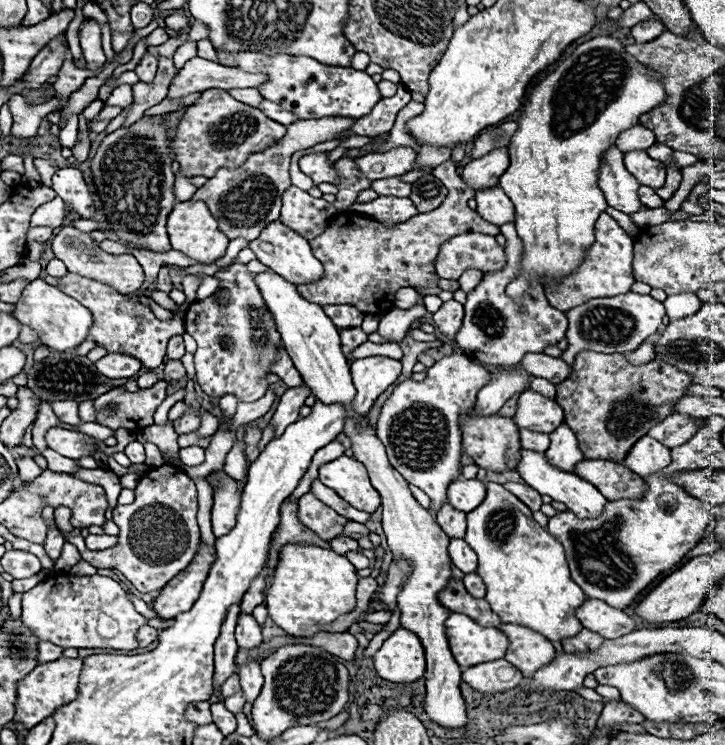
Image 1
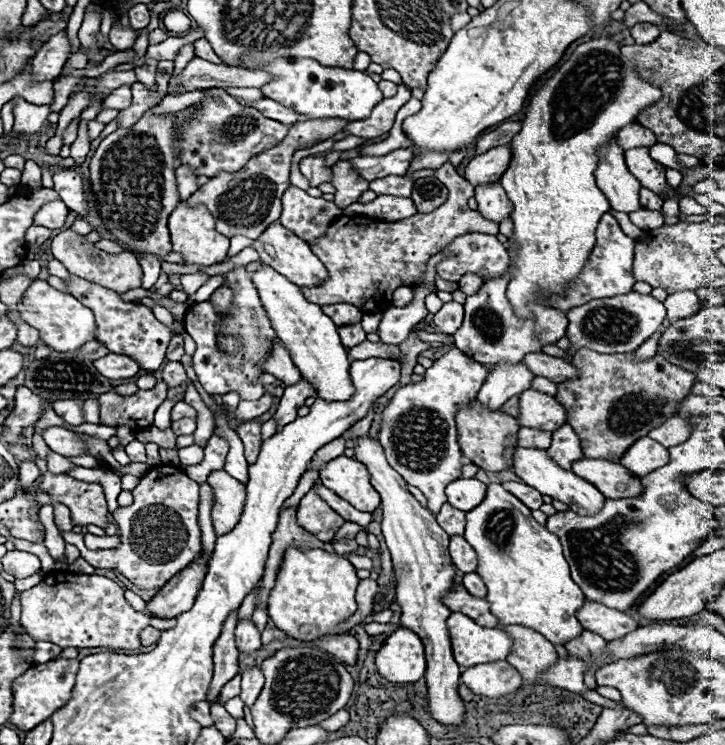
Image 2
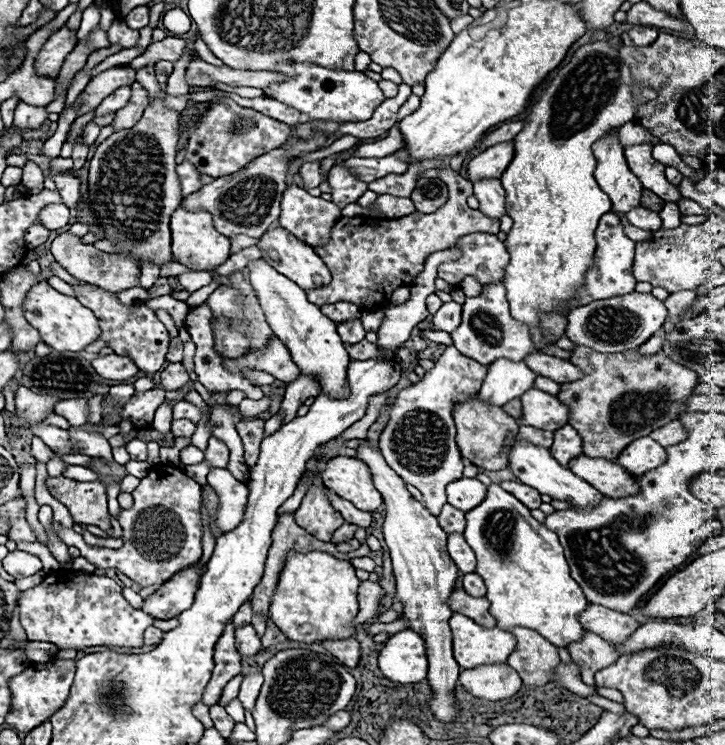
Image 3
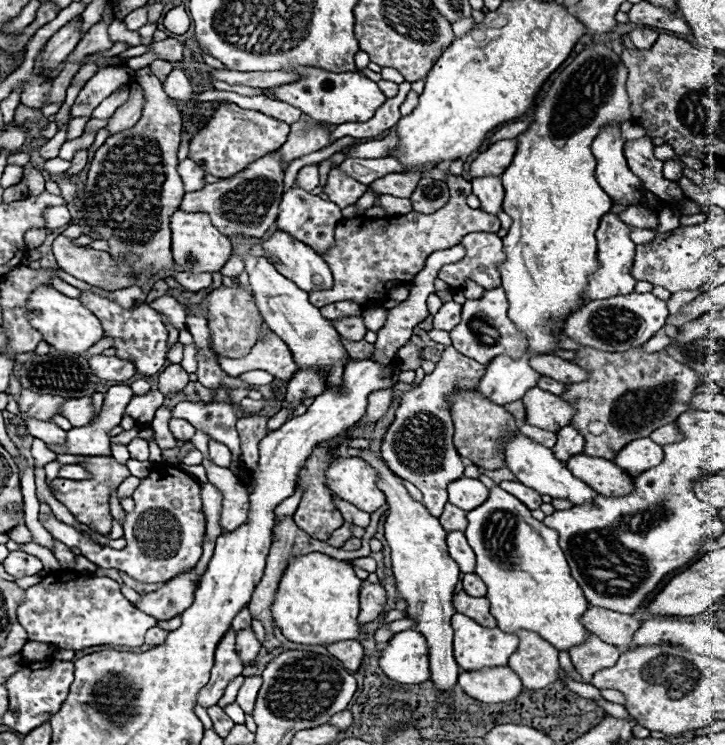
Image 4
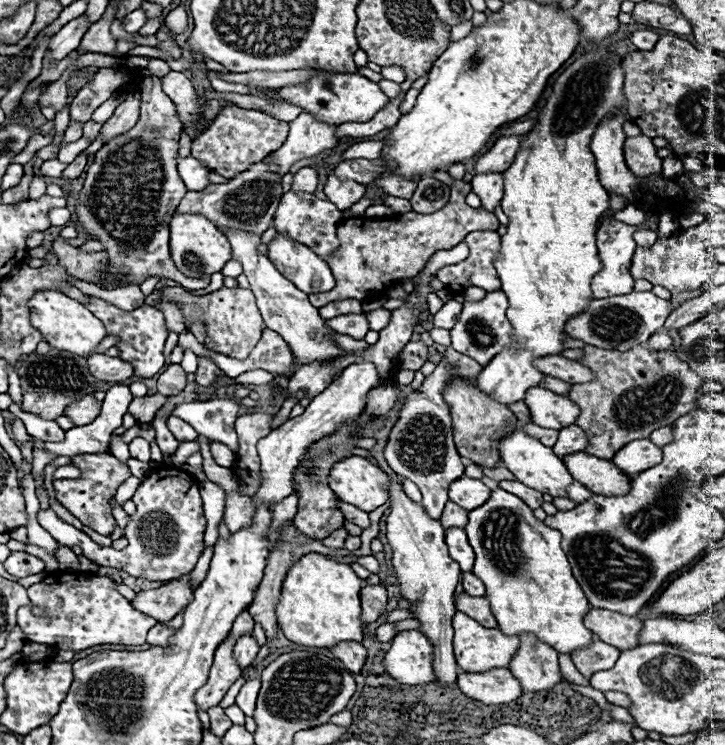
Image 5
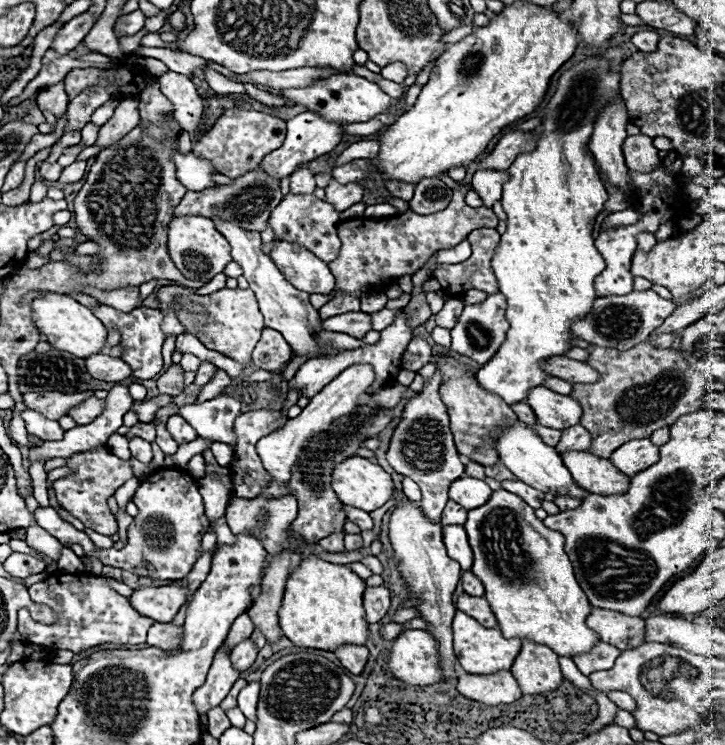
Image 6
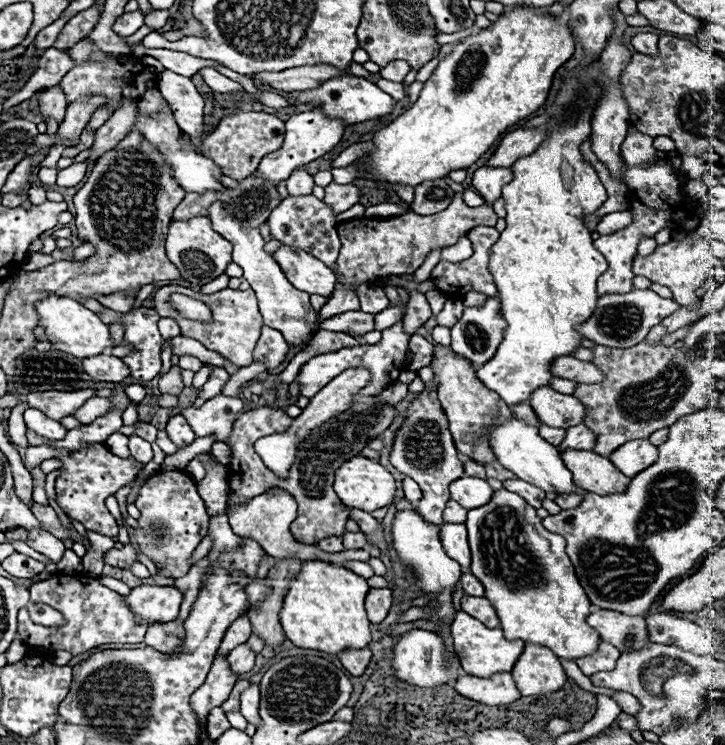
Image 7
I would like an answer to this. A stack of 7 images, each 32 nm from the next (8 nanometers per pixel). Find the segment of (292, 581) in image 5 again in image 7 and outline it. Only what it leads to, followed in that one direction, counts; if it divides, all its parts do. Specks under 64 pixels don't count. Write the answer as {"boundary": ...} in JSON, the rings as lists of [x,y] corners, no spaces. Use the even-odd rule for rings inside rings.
{"boundary":[[[304,560],[300,572],[288,586],[280,622],[286,638],[308,650],[320,650],[326,654],[336,654],[344,648],[366,648],[372,640],[370,622],[364,610],[364,598],[370,586],[366,580],[344,566],[334,566],[322,560]]]}

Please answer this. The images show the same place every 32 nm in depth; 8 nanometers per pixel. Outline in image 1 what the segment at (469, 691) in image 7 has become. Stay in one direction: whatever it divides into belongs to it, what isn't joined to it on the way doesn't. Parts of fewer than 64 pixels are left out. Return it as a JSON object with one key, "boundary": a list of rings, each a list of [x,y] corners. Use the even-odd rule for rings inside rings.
{"boundary":[[[494,660],[464,670],[462,680],[476,688],[478,692],[496,694],[516,688],[522,680],[522,672],[506,660]]]}

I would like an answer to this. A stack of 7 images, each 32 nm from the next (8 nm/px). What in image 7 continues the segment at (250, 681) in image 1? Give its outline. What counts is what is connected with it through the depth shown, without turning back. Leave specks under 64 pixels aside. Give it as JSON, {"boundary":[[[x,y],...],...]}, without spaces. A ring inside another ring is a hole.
{"boundary":[[[250,684],[250,688],[246,688],[240,694],[240,712],[248,722],[256,726],[258,726],[258,702],[260,702],[260,688],[258,684]]]}

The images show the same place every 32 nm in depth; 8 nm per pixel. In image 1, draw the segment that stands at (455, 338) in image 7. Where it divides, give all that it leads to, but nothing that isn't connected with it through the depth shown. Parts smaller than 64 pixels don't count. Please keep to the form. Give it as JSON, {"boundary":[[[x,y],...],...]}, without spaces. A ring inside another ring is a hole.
{"boundary":[[[502,224],[500,232],[506,236],[506,266],[496,272],[488,272],[482,282],[468,294],[464,304],[466,316],[460,332],[456,334],[456,344],[466,350],[472,358],[488,362],[494,366],[514,366],[522,360],[526,352],[544,352],[548,346],[556,346],[568,330],[568,318],[564,312],[552,308],[544,296],[544,288],[538,280],[530,280],[528,292],[522,302],[510,300],[506,286],[522,272],[522,240],[518,238],[514,224]]]}

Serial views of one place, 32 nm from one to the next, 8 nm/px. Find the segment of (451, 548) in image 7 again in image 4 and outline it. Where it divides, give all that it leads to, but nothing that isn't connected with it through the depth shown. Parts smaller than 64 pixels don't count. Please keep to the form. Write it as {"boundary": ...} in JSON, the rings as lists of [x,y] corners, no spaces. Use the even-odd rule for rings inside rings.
{"boundary":[[[448,532],[446,542],[448,542],[448,552],[450,552],[452,560],[460,566],[460,570],[464,574],[474,572],[474,568],[476,568],[476,556],[474,556],[472,548],[468,546],[464,534],[462,532]]]}

